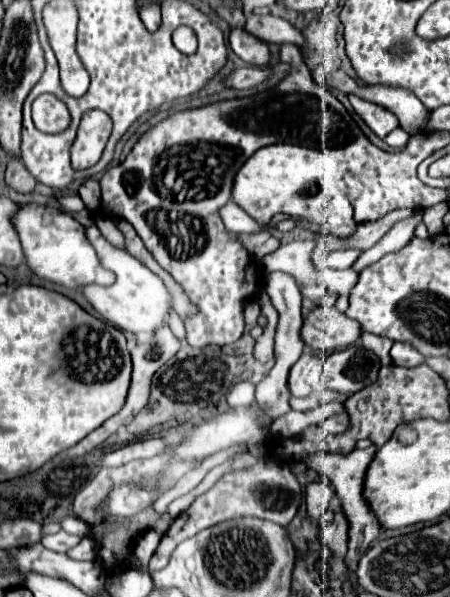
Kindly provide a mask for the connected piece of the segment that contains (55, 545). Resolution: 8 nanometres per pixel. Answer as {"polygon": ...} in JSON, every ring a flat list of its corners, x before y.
{"polygon":[[58,531,58,533,48,535,48,537,42,539,42,545,44,545,46,549,56,551,56,553,66,553,66,551,68,551,70,547,74,547,76,543,80,543,80,537,68,535,68,533,64,533,64,531]]}

